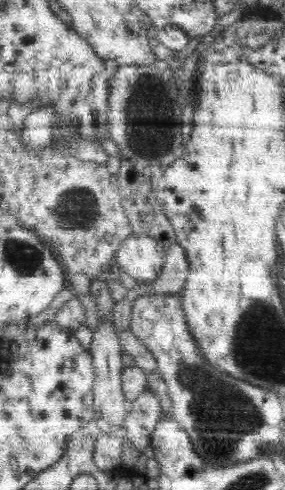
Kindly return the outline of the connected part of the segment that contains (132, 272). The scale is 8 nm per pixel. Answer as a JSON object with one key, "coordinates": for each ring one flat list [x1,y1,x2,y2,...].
{"coordinates":[[132,234,124,239,115,252,114,263,139,283,150,283,163,273,167,249,148,236]]}

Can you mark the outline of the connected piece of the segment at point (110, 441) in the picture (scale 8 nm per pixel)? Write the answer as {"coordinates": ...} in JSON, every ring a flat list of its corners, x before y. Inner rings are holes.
{"coordinates":[[121,427,118,434,100,433,95,444,93,459,96,466,106,472,122,466,122,442,124,442,125,430]]}

